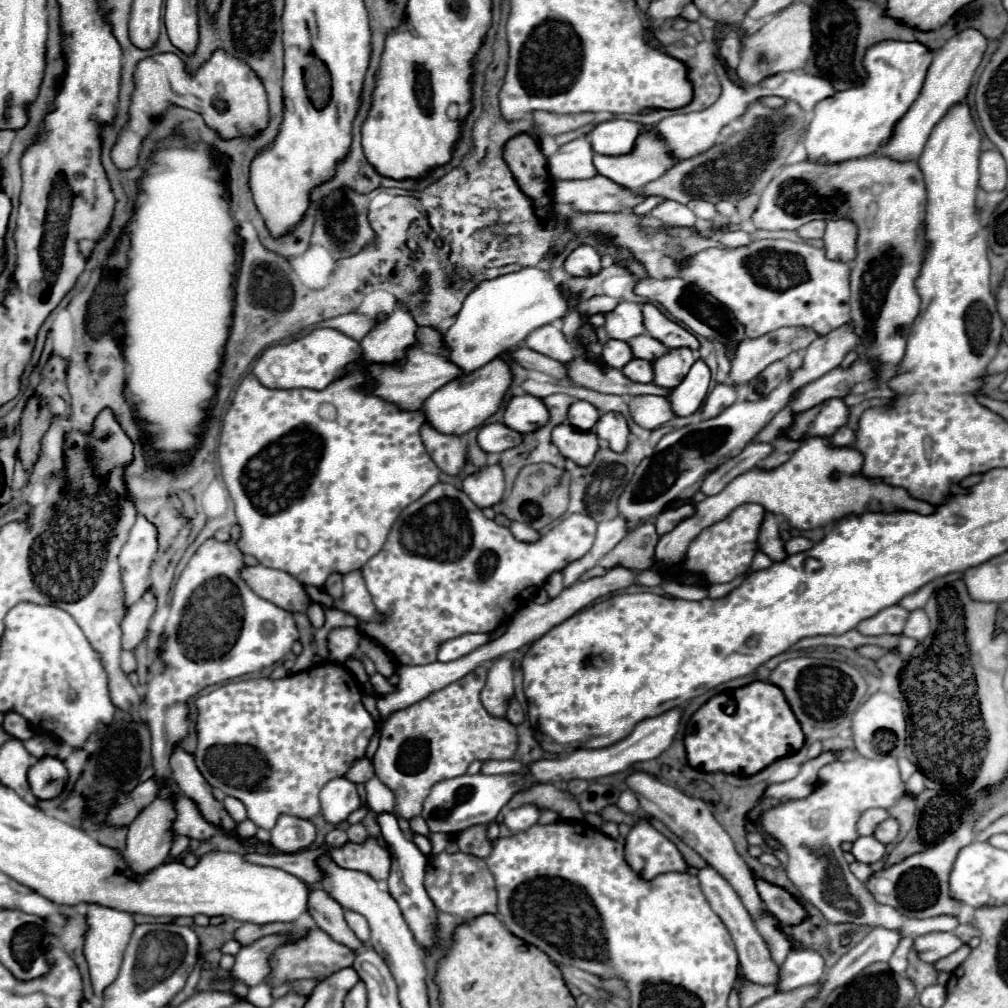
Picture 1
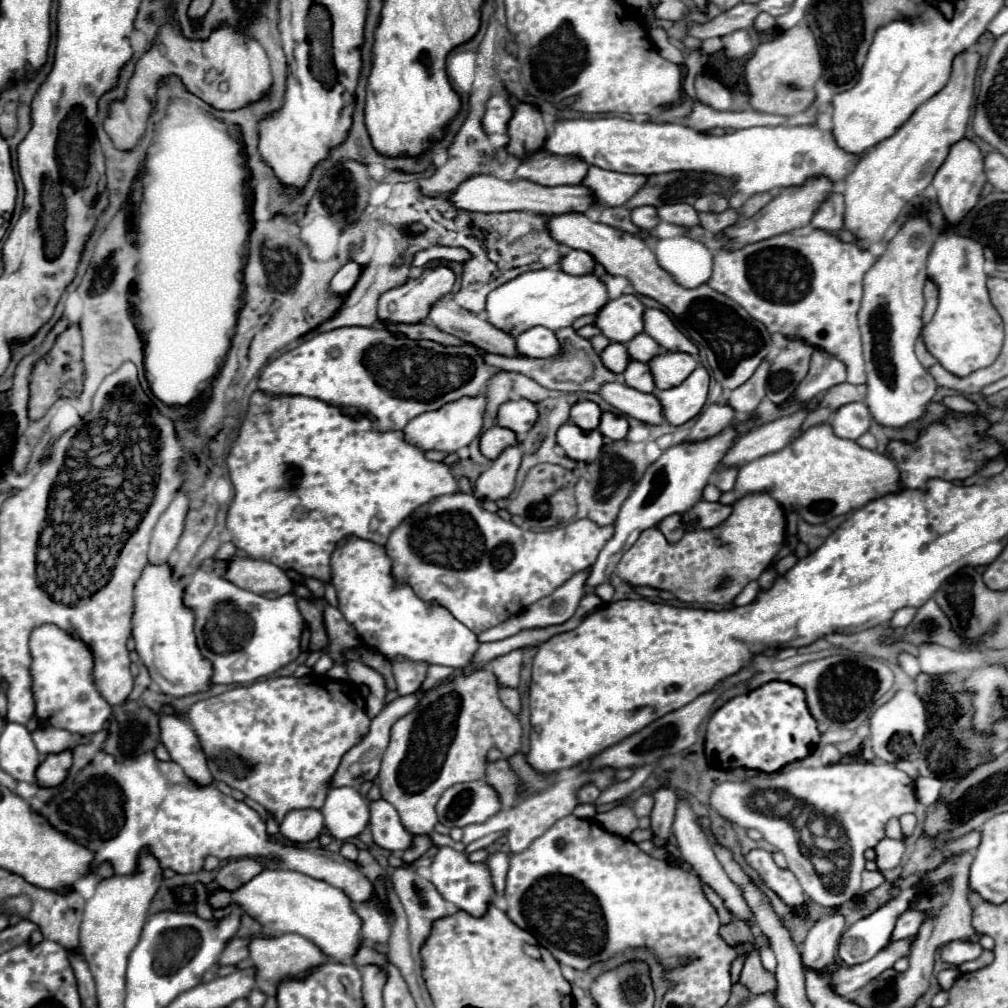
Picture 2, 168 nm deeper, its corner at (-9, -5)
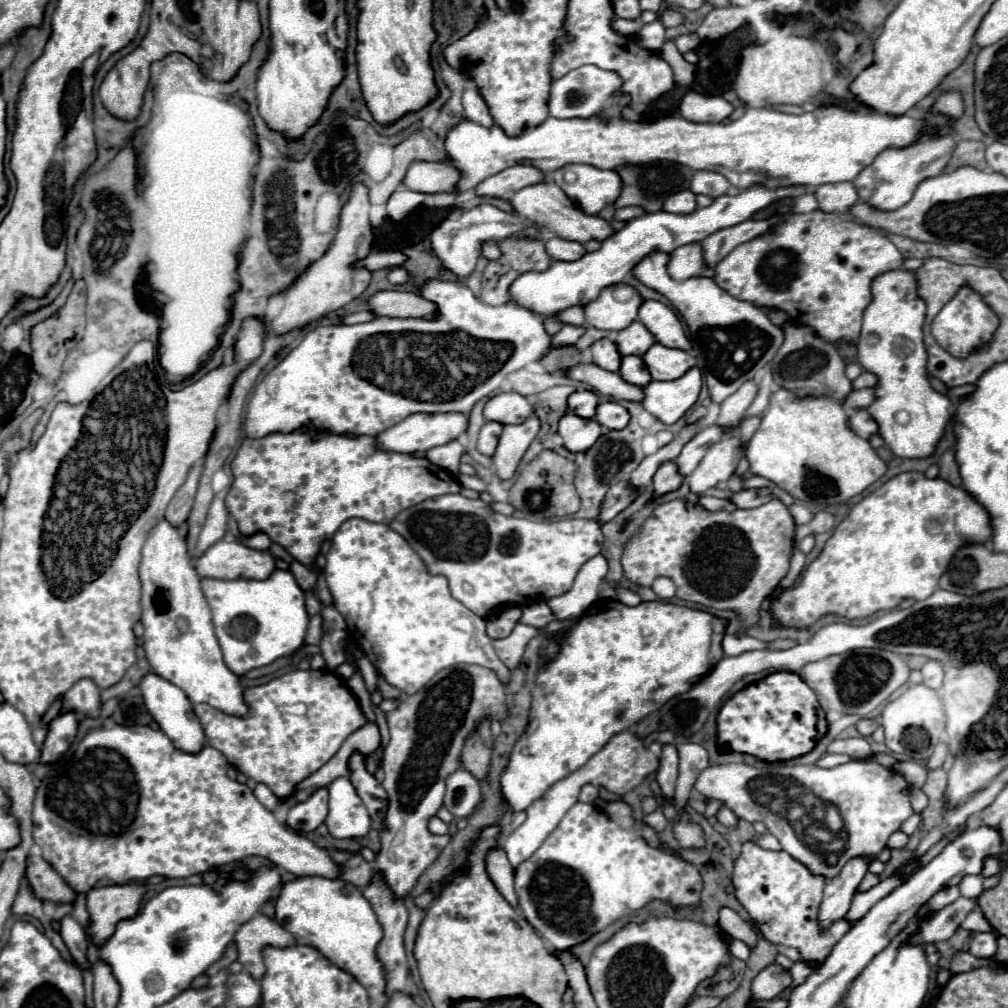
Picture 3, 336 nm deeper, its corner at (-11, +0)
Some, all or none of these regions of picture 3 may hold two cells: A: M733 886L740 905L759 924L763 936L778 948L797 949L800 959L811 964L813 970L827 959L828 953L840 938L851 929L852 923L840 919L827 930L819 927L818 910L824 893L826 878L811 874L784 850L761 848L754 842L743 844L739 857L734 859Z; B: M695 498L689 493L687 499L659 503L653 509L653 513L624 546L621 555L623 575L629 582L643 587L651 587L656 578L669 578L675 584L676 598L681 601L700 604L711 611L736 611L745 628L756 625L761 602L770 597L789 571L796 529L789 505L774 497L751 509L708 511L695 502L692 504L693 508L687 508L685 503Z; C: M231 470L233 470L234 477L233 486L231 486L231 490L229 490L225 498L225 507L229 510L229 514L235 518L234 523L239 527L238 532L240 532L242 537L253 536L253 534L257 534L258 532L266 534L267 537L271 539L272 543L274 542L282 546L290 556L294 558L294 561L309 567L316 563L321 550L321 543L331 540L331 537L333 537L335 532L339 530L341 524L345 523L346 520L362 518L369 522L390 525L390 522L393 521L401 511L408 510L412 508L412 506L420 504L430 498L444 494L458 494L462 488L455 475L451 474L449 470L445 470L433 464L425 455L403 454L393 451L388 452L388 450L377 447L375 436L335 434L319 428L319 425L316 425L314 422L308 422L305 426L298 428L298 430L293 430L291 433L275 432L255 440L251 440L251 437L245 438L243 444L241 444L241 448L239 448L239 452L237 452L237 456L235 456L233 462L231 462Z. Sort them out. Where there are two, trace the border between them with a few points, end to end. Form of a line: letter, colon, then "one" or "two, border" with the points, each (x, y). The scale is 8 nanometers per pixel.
A: one
B: one
C: one

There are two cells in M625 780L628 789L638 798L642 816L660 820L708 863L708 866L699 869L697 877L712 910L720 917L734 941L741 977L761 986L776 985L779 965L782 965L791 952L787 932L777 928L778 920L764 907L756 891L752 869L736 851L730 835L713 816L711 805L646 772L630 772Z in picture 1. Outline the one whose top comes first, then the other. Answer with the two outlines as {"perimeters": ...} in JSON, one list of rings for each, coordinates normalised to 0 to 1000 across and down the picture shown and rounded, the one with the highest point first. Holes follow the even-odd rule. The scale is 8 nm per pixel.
{"perimeters":[[[[625,766],[620,774],[623,783],[627,784],[633,792],[637,810],[651,812],[659,816],[668,827],[671,827],[677,835],[680,835],[687,843],[694,847],[703,859],[706,859],[714,869],[717,869],[725,877],[726,882],[729,883],[732,890],[734,890],[734,894],[738,897],[739,903],[742,903],[750,923],[764,939],[766,951],[770,956],[776,957],[783,944],[785,944],[781,925],[771,921],[772,913],[758,900],[756,892],[750,884],[746,862],[741,858],[736,848],[730,844],[728,834],[724,831],[724,828],[720,826],[720,823],[707,810],[705,799],[699,794],[676,786],[668,779],[656,776],[650,770],[641,768],[641,766]]],[[[703,858],[693,862],[691,870],[694,873],[696,885],[704,895],[706,903],[714,910],[718,919],[724,925],[726,934],[728,934],[732,945],[735,969],[755,978],[770,977],[773,970],[773,957],[766,951],[764,939],[750,923],[742,903],[739,903],[738,897],[734,894],[734,890],[732,890],[729,883],[726,882],[725,877]]]]}

